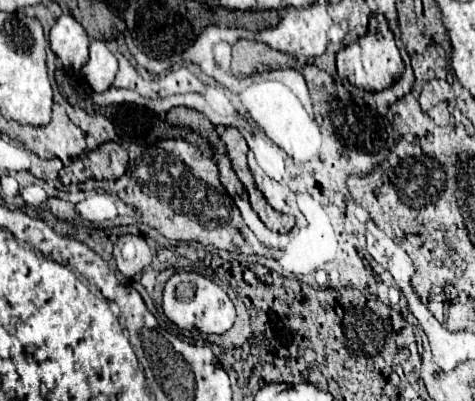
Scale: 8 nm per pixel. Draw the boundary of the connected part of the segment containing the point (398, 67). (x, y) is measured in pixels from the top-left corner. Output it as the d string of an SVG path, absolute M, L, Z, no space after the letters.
M372 21L368 27L368 33L364 37L360 37L358 43L346 45L344 49L338 51L336 63L338 63L338 75L342 79L348 79L352 85L356 85L358 89L364 89L364 91L382 91L382 89L390 87L404 71L402 57L398 53L394 35L388 29L386 21L384 23Z

